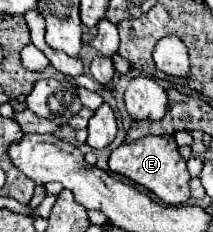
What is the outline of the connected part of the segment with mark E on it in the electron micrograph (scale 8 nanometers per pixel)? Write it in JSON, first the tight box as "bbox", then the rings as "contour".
{"bbox":[109,135,189,205],"contour":[[[147,135],[133,143],[119,145],[111,157],[109,157],[109,169],[113,173],[119,173],[143,187],[147,187],[151,193],[155,193],[163,203],[167,205],[181,205],[185,203],[189,195],[189,171],[185,159],[179,155],[179,147],[173,139],[173,135]]]}

